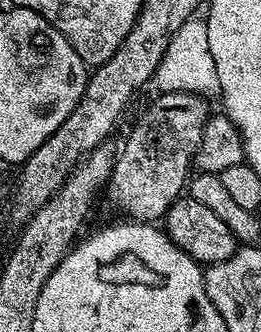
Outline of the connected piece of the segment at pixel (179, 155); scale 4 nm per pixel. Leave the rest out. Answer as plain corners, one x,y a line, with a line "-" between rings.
162,93
154,98
146,107
145,114
134,123
125,146
116,154
113,174
107,182
109,201
121,215
127,215
131,221
146,223
160,222
177,198
186,192
187,182
195,165
197,148
203,139
203,127
211,115
210,102
198,93

